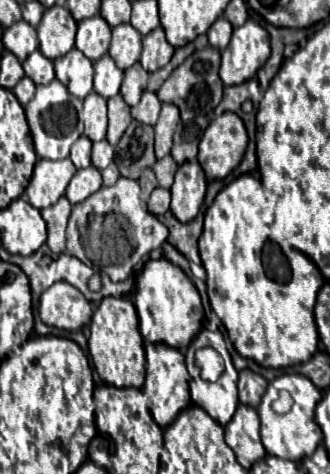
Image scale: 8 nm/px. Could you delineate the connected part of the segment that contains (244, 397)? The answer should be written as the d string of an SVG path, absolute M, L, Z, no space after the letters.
M243 369L243 371L239 371L237 387L239 401L243 405L249 405L249 407L257 409L263 393L267 389L267 381L261 375L253 373L251 369Z

